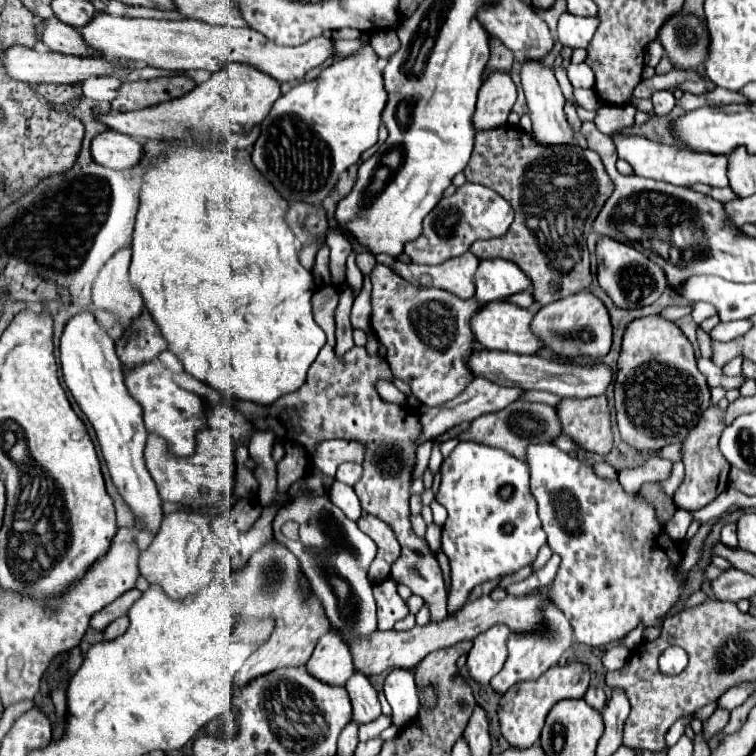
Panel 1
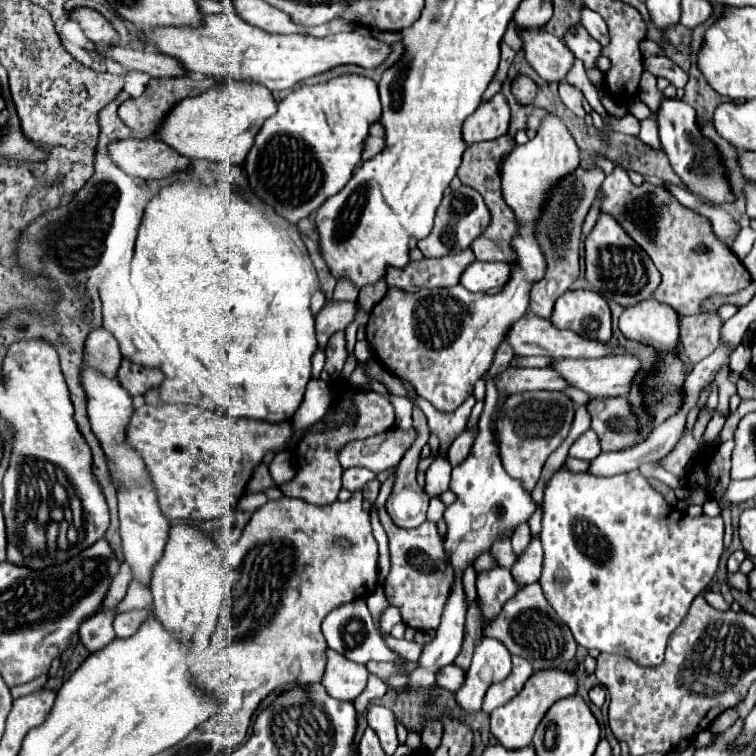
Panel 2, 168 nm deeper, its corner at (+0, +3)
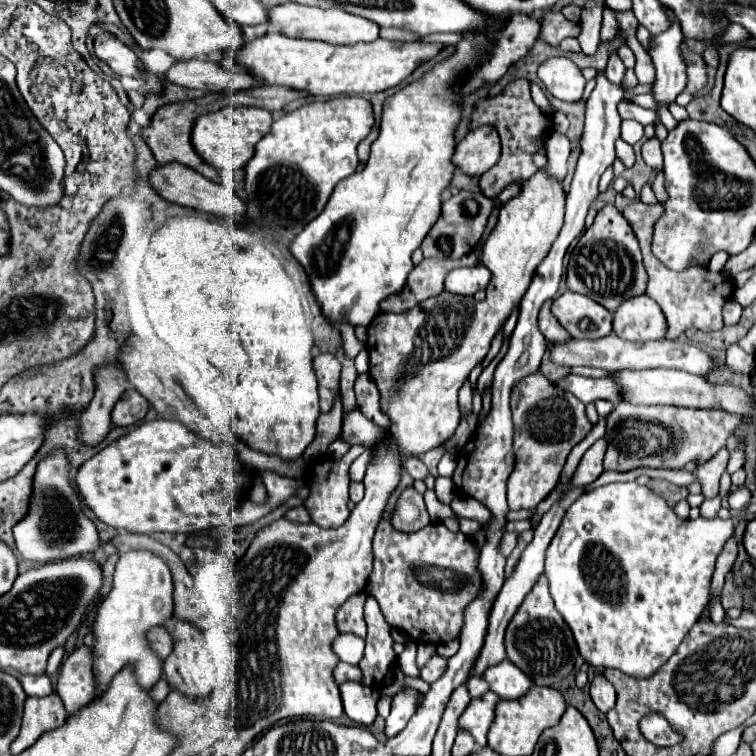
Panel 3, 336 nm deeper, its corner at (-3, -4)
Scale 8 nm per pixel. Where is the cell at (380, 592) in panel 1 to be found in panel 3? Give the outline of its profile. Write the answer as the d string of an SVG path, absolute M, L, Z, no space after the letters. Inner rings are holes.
M370 596L364 602L364 620L368 626L366 650L358 668L362 670L362 684L380 688L388 676L388 672L396 666L396 652L392 650L392 626L384 620L376 600Z

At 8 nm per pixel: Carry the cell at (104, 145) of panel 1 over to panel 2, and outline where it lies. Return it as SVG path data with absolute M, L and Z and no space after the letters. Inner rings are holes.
M117 139L107 149L119 169L141 179L163 179L189 165L187 157L159 139Z

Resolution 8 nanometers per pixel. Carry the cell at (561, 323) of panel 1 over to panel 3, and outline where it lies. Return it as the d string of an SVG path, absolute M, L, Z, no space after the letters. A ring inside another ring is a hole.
M564 292L554 298L552 314L572 338L600 338L612 332L612 314L576 292Z

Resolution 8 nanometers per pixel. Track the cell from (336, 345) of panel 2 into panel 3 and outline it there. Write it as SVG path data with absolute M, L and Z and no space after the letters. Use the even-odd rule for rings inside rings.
M320 354L312 360L312 366L318 378L320 408L322 412L328 412L340 392L340 362L334 354Z

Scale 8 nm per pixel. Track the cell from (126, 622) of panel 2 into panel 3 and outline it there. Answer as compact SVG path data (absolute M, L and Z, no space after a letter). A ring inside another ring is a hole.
M152 628L150 632L148 632L148 640L150 640L150 644L152 644L152 650L154 652L158 652L158 656L164 660L170 652L172 652L172 642L174 642L174 638L172 638L172 634L166 630L166 628Z

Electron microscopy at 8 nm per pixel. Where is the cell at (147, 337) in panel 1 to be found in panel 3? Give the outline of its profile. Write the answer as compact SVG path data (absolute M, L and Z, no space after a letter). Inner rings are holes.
M134 388L124 392L122 398L116 402L112 410L112 424L114 426L132 426L140 422L148 412L148 402L142 394L138 394Z

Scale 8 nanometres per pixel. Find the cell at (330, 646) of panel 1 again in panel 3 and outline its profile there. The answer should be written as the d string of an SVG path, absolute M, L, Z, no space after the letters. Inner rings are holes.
M344 682L340 684L340 694L342 694L342 704L346 716L364 728L370 728L378 716L376 712L376 702L380 698L378 688L368 688L360 682Z

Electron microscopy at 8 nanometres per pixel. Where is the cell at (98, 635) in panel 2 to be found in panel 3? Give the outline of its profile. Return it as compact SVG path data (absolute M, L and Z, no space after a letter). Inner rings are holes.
M88 646L76 648L60 668L56 694L66 706L66 714L74 716L80 708L90 704L94 696L92 654Z

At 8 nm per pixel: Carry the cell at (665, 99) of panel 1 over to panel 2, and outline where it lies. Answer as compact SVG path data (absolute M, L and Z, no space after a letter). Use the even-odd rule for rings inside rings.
M663 97L661 107L659 107L655 117L657 117L657 123L659 123L661 147L665 149L673 171L685 181L685 185L693 193L697 193L701 197L707 197L713 205L733 201L729 183L723 177L723 167L719 163L719 153L717 153L715 145L699 133L697 119L695 119L695 109L681 99Z

